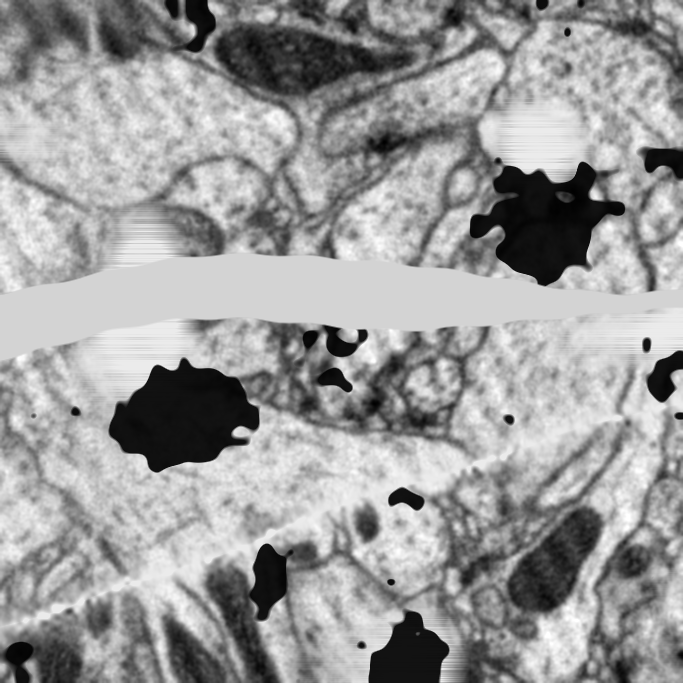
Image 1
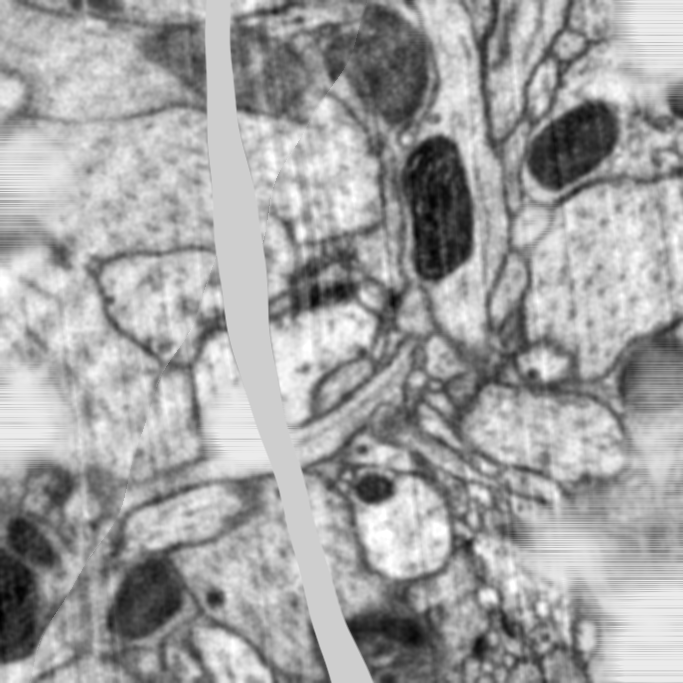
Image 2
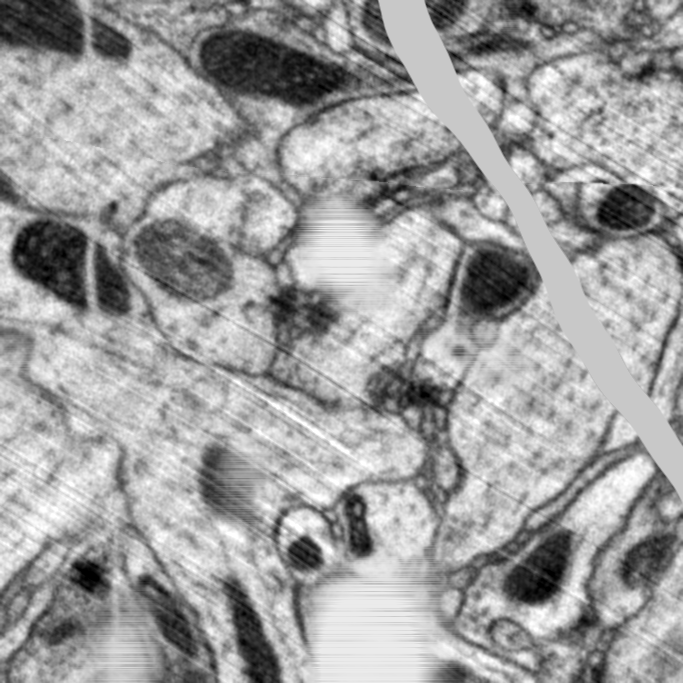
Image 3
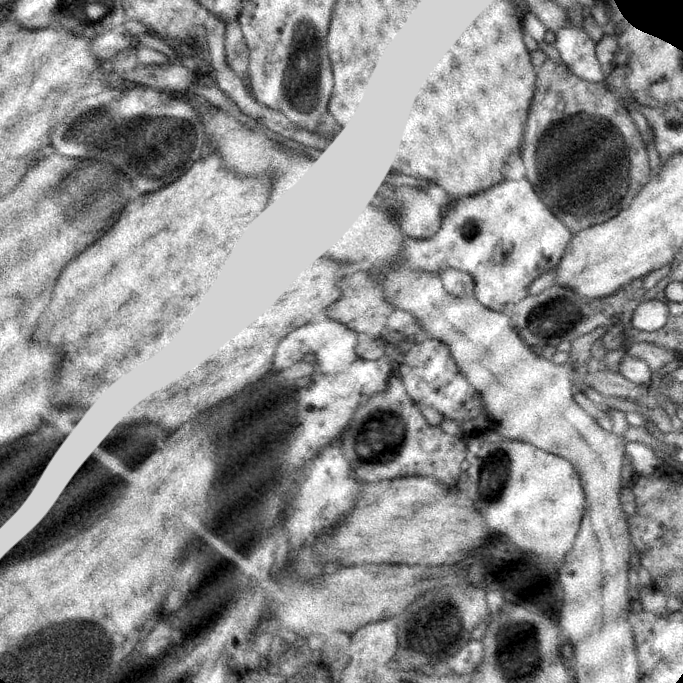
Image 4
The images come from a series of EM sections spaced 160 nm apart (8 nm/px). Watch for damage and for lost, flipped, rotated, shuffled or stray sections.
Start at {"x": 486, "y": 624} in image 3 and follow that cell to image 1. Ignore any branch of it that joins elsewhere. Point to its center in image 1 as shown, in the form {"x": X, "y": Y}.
{"x": 553, "y": 581}

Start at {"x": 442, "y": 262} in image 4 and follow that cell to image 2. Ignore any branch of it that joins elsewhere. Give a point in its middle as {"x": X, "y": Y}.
{"x": 541, "y": 365}

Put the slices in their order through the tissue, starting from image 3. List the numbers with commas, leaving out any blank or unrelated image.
3, 1, 2, 4

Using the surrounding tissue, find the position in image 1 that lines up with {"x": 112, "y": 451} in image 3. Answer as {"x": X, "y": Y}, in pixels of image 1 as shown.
{"x": 96, "y": 484}

